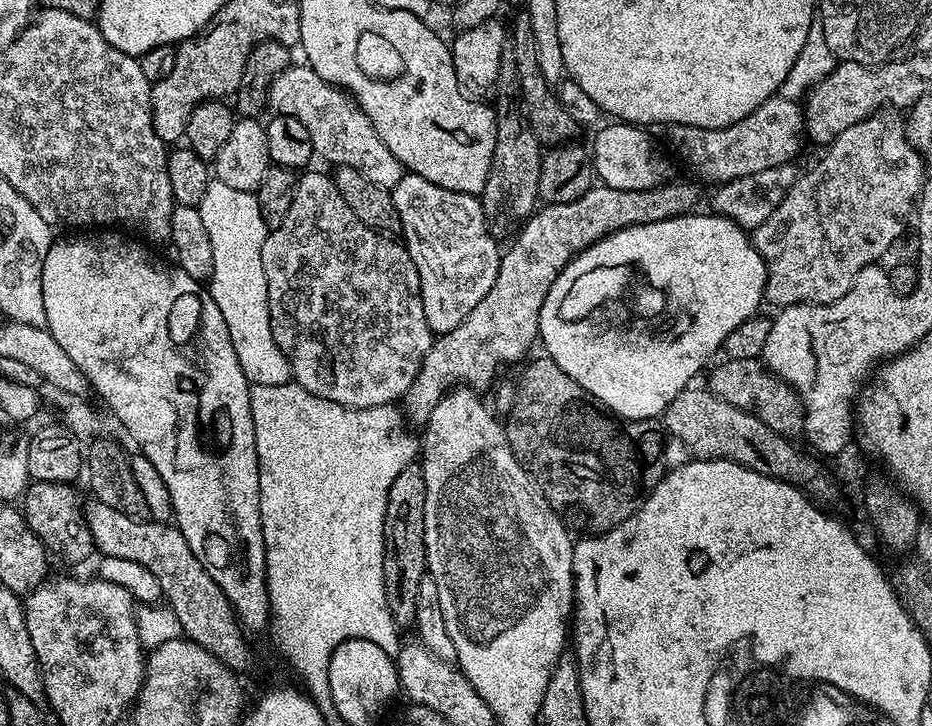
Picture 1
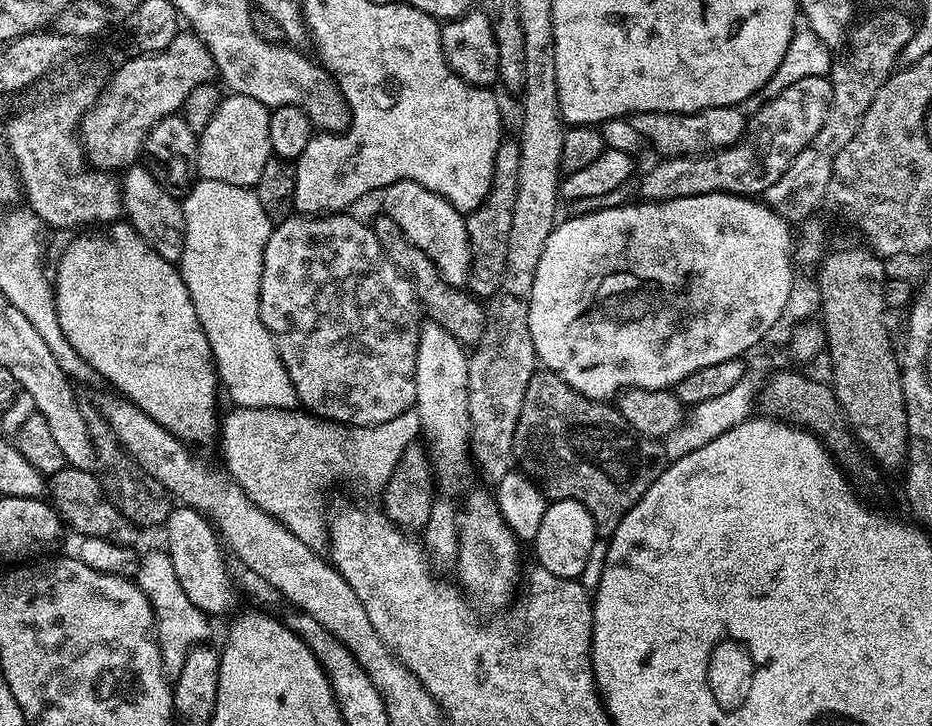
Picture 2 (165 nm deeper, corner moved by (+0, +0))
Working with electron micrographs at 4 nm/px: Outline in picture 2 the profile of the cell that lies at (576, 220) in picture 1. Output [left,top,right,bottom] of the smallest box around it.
[640,74,832,201]

